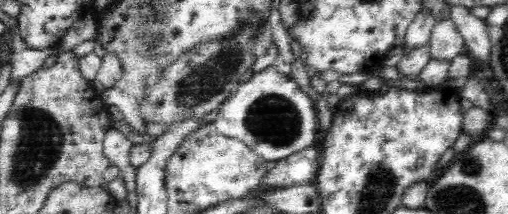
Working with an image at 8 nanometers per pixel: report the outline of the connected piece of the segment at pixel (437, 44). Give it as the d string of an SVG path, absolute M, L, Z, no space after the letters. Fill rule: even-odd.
M451 19L435 23L428 46L431 59L447 63L466 52L464 40Z

